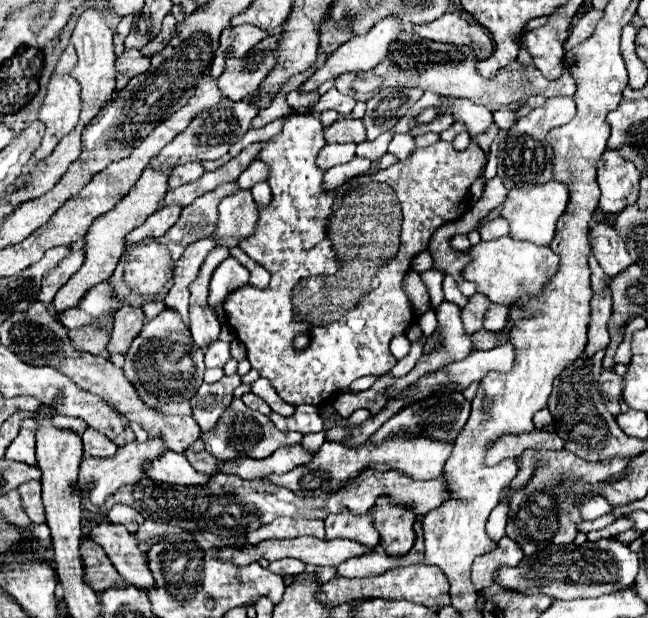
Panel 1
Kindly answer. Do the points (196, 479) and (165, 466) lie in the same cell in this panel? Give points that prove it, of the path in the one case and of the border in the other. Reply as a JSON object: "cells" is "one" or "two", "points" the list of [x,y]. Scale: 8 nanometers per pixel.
{"cells":"one","points":[[180,466]]}

